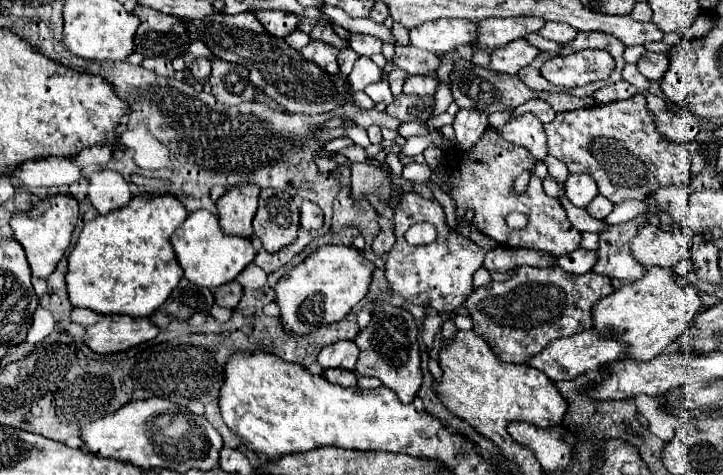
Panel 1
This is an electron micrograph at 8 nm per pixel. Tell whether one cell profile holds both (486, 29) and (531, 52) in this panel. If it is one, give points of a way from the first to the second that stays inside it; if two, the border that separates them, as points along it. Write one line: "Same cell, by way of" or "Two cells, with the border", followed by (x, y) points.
Two cells, with the border (491, 53), (493, 53), (494, 51), (498, 51), (499, 48), (506, 47), (507, 44), (510, 44), (515, 40), (526, 38)

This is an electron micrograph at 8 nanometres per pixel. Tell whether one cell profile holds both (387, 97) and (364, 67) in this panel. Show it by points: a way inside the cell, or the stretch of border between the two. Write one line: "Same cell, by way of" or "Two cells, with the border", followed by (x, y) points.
Two cells, with the border (364, 90), (367, 86), (377, 83), (379, 82), (379, 80), (382, 80), (385, 77)

